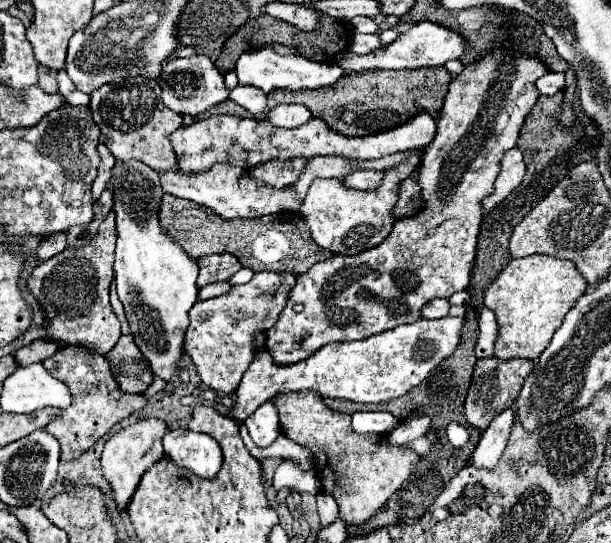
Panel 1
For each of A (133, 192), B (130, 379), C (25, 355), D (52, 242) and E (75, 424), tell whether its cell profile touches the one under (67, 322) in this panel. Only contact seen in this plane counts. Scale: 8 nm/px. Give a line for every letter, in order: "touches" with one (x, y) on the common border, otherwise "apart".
A: touches (115, 244)
B: touches (113, 346)
C: touches (51, 341)
D: touches (51, 256)
E: touches (84, 349)

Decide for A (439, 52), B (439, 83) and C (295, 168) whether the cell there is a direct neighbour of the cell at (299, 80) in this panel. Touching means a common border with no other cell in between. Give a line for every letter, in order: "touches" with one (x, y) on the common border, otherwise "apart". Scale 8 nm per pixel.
A: touches (340, 66)
B: touches (306, 89)
C: apart

